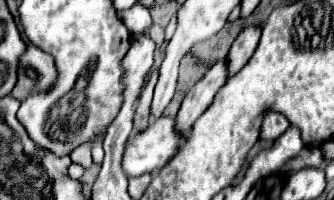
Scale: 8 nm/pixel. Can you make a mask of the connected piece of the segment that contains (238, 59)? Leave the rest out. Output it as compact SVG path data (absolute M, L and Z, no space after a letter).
M245 27L231 45L229 51L229 75L235 75L255 53L261 37L261 27Z

